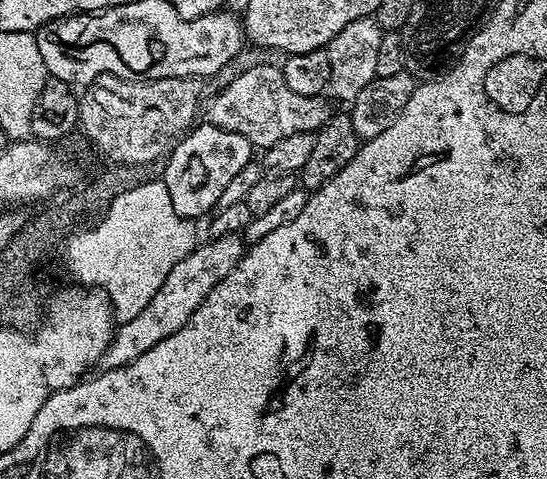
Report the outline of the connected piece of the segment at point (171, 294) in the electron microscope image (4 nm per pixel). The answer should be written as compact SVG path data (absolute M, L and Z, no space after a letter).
M239 233L222 235L222 239L208 239L205 242L205 245L204 242L197 244L192 253L186 255L186 259L181 259L179 263L174 263L174 267L170 267L166 283L158 287L154 299L150 299L150 303L142 307L142 311L138 311L134 319L119 322L115 326L112 342L106 347L99 363L101 370L124 369L134 363L138 355L146 355L150 347L158 347L162 339L170 339L170 335L174 335L174 331L181 329L190 319L190 315L198 311L206 295L210 295L210 291L214 291L214 287L222 283L222 279L226 279L230 271L234 271L246 252L245 238Z

